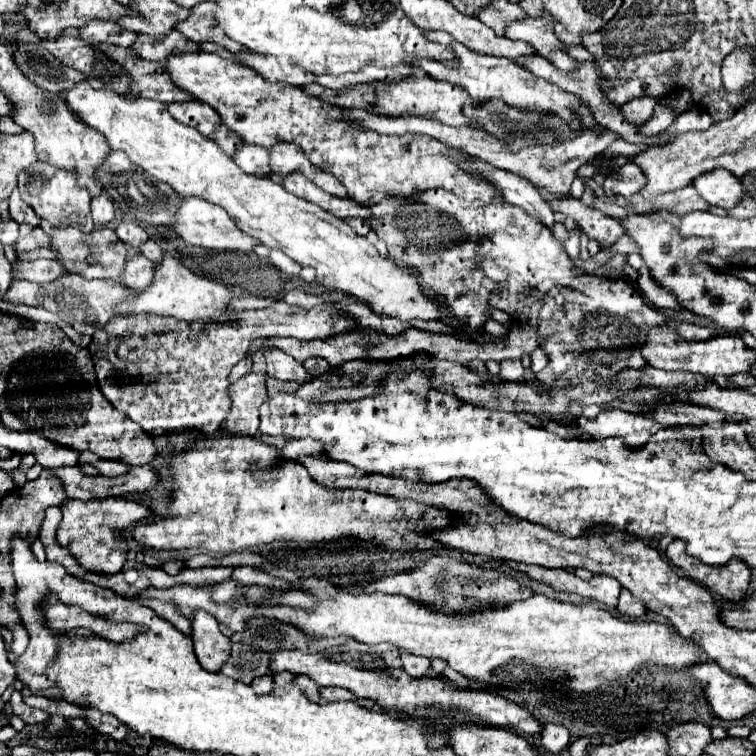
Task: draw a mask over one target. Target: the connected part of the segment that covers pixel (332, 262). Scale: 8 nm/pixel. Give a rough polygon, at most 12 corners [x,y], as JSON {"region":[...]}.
{"region":[[64,98],[112,150],[380,316],[438,320],[342,218],[244,174],[166,104]]}

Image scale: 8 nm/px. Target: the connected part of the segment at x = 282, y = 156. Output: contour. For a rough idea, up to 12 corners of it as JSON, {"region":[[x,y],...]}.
{"region":[[295,144],[270,149],[279,176],[298,172],[334,196],[348,194],[338,178],[316,168]]}

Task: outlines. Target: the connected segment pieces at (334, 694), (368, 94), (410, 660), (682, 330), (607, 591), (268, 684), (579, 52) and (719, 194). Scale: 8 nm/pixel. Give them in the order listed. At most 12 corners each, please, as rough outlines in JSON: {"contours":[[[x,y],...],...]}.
{"contours":[[[323,687],[321,704],[344,700],[354,701],[364,707],[359,698],[346,689]],[[366,84],[344,90],[302,86],[307,94],[340,108],[364,108],[372,100]],[[402,652],[402,668],[414,678],[426,676],[430,660]],[[678,324],[680,338],[708,340],[714,332],[698,324]],[[608,576],[586,582],[586,598],[616,608],[620,582]],[[270,674],[254,678],[252,688],[256,694],[266,694],[274,688]],[[562,43],[566,53],[577,61],[594,61],[594,56],[581,46]],[[728,170],[700,174],[692,184],[710,206],[734,208],[746,196]]]}

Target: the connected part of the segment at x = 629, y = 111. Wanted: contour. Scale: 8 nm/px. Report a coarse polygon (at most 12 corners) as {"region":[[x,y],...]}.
{"region":[[642,96],[626,102],[620,112],[636,126],[646,124],[660,100]]}

